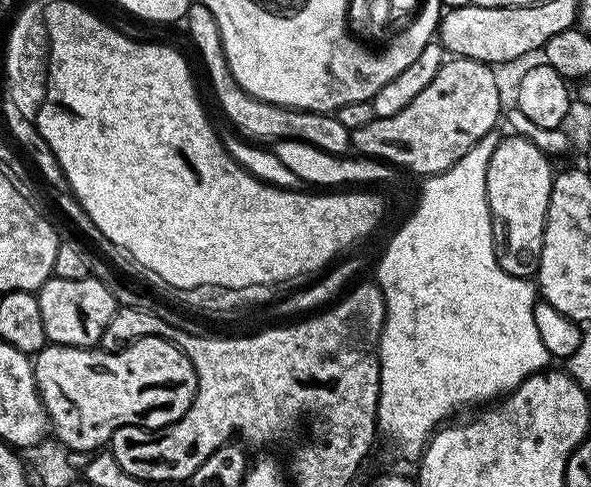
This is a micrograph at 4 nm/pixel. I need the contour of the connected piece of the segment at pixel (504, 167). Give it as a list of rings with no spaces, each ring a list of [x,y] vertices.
[[[503,138],[496,143],[486,168],[488,211],[492,217],[492,239],[502,272],[529,280],[540,273],[544,229],[548,219],[548,205],[554,169],[549,155],[536,147],[529,138]]]

